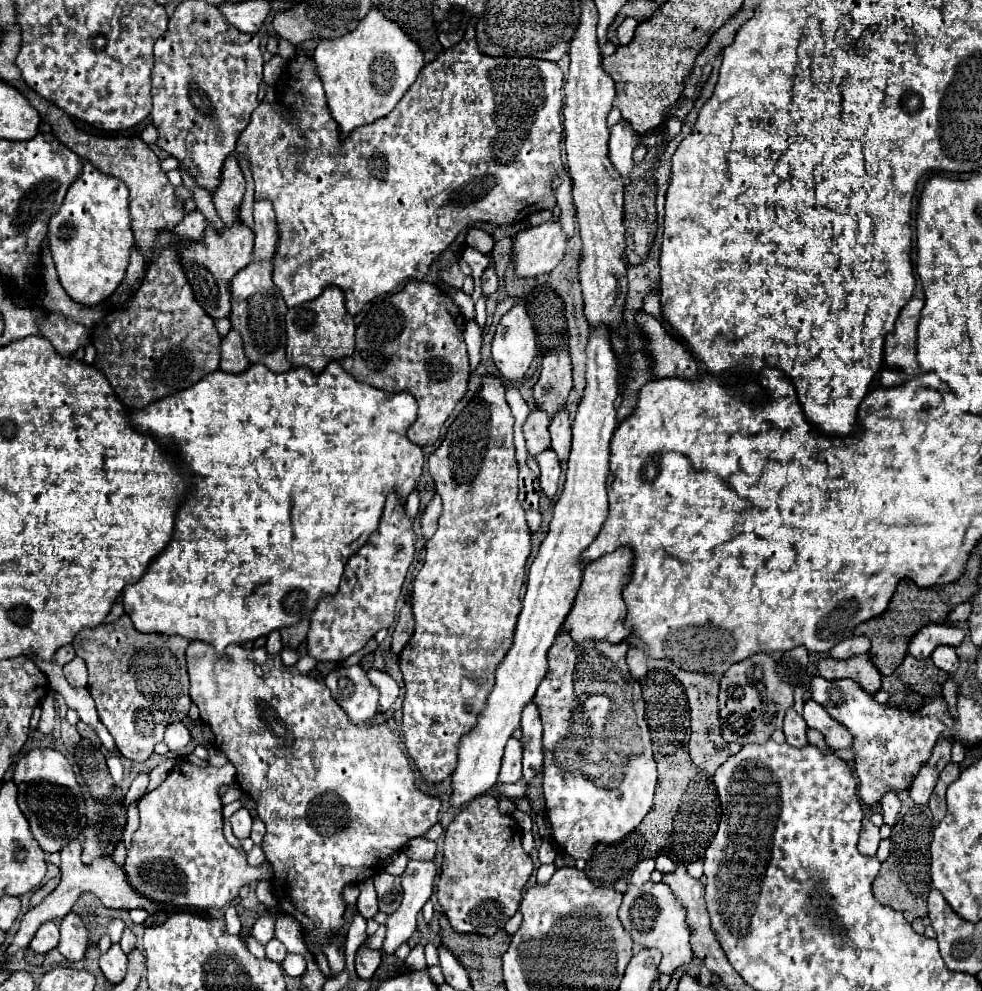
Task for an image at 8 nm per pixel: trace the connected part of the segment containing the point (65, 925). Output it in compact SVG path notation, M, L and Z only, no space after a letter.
M68 913L60 923L58 951L72 963L80 961L88 947L88 931L78 913Z

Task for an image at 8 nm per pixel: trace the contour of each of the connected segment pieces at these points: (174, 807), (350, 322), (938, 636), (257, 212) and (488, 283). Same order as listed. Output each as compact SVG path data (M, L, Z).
M182 761L176 763L176 767L168 773L158 789L142 797L142 801L138 803L140 827L132 837L124 863L126 879L134 891L162 907L190 905L198 909L208 909L210 905L228 905L230 901L234 901L244 883L272 879L272 869L268 863L264 863L262 867L250 867L246 863L246 853L234 849L222 833L222 801L218 789L220 785L234 783L234 777L236 769L232 763L226 763L224 767L198 767L190 761Z
M324 289L318 299L290 307L286 315L286 357L292 361L292 365L310 367L318 375L330 361L342 361L354 353L354 329L354 319L344 307L342 289Z
M928 623L922 627L910 641L908 653L916 659L926 659L932 655L932 651L940 645L950 645L956 647L964 639L964 631L958 627L950 625L938 625L938 623Z
M268 199L254 201L254 259L272 259L278 243L276 233L276 215Z
M486 269L480 279L482 279L482 293L484 295L492 295L498 289L498 277L496 277L494 269Z

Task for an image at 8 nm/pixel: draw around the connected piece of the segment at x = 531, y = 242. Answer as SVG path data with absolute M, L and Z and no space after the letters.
M558 221L520 231L514 239L512 259L518 277L538 277L550 273L566 255L568 237Z

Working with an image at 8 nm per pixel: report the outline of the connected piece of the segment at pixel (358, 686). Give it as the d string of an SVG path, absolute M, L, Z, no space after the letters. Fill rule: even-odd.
M354 665L332 669L326 675L326 687L354 723L364 723L374 717L378 707L378 689L370 683L364 667Z

